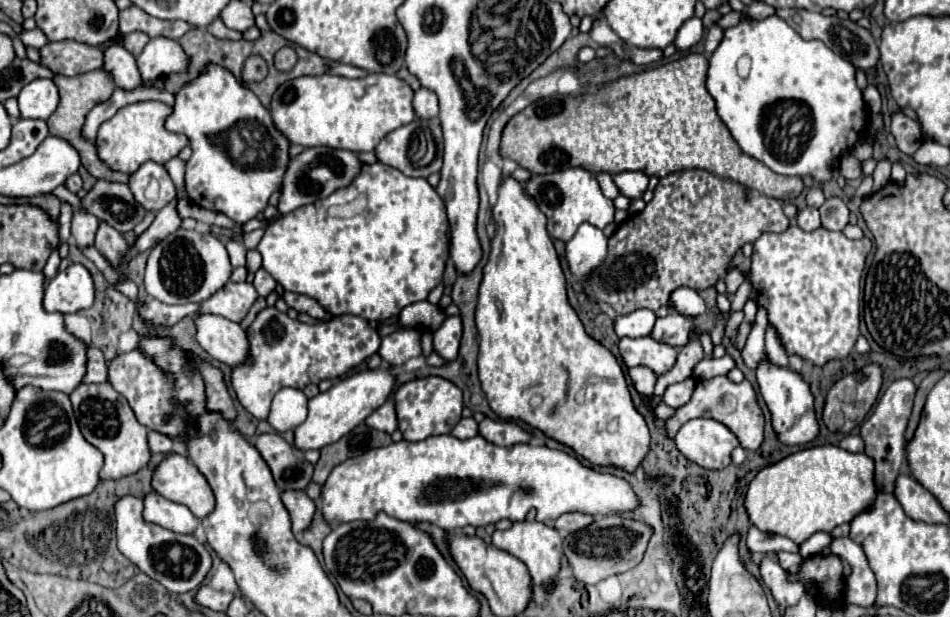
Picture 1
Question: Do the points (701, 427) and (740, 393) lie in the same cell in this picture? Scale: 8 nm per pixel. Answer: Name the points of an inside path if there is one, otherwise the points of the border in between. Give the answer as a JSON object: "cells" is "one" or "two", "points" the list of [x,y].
{"cells":"two","points":[[674,439],[678,430],[686,422],[696,418],[713,418],[725,424],[736,435],[740,445]]}

